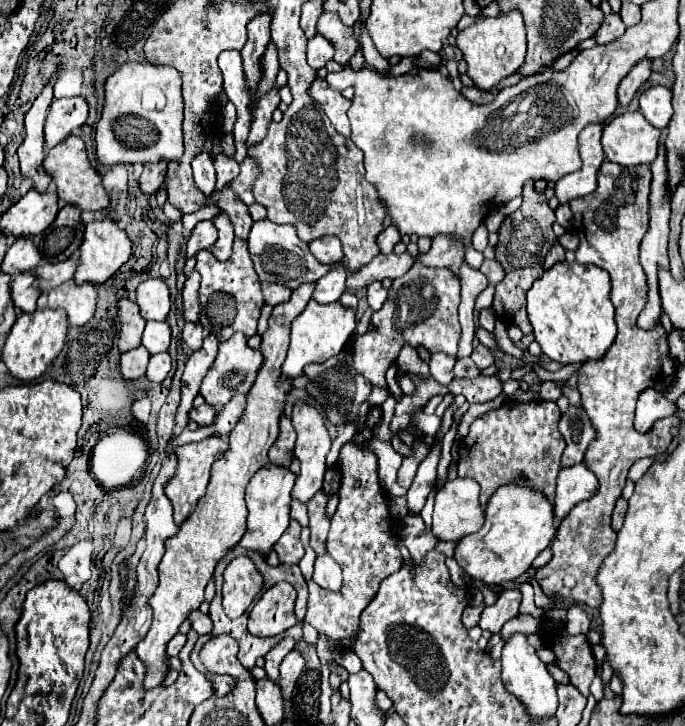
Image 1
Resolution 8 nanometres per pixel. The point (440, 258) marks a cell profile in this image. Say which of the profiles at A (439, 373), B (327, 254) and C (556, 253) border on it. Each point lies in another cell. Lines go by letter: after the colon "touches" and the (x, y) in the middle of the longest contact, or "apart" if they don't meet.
A: apart
B: apart
C: apart

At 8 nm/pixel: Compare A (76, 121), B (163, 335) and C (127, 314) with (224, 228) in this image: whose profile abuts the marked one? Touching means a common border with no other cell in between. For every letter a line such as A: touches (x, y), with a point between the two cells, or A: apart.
A: apart
B: apart
C: apart

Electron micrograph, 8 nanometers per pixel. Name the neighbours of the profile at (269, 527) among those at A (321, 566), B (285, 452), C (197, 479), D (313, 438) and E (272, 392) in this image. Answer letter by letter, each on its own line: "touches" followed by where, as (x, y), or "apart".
A: apart
B: touches (277, 465)
C: apart
D: touches (292, 489)
E: touches (244, 501)

